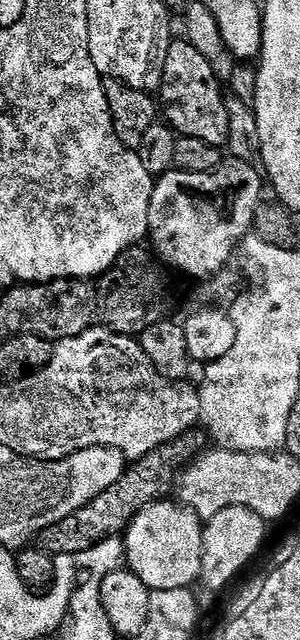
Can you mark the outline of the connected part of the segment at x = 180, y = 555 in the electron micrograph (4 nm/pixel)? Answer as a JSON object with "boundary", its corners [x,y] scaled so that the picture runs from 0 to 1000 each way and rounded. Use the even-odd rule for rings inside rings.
{"boundary":[[[537,780],[493,788],[413,831],[417,881],[503,925],[637,919],[663,897],[653,856],[673,839],[673,817],[643,798]]]}

